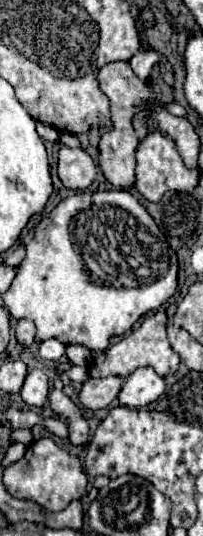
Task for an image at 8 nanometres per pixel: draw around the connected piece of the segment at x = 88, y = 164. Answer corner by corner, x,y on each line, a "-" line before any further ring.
59,148
59,180
69,190
85,190
97,176
97,166
81,148

